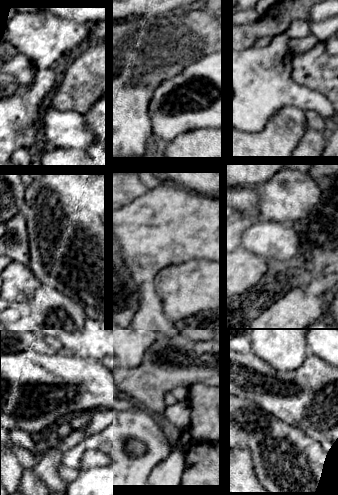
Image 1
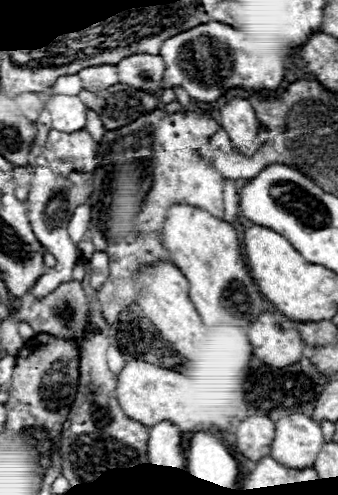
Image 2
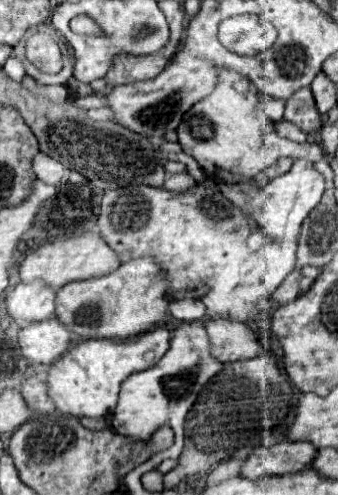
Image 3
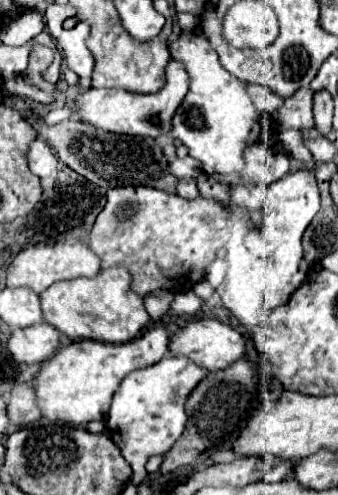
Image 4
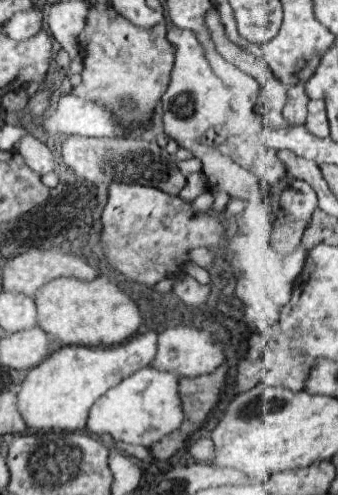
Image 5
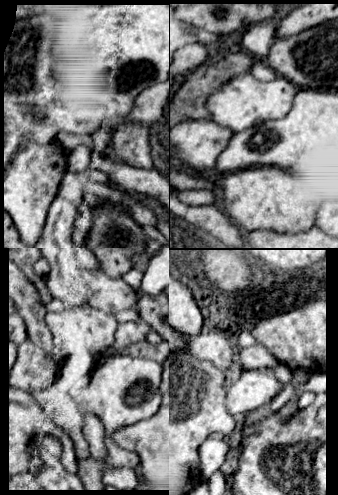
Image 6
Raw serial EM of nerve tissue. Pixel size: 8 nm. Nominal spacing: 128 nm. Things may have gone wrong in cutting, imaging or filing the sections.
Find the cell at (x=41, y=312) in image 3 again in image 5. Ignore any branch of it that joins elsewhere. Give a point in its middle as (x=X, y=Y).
(x=14, y=312)

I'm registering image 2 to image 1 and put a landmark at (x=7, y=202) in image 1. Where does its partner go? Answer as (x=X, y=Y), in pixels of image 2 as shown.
(x=143, y=86)

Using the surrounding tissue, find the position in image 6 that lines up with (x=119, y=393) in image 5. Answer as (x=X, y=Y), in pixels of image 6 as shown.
(x=248, y=119)

